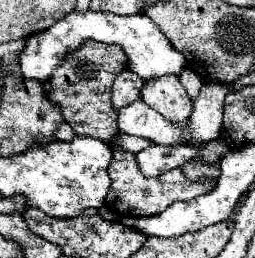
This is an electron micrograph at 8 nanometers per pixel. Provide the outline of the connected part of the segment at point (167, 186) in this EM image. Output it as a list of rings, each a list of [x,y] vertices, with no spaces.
[[[115,151],[113,153],[113,161],[109,165],[109,177],[113,181],[111,189],[109,189],[109,197],[105,199],[107,209],[111,209],[113,213],[119,215],[155,215],[165,211],[173,201],[189,201],[197,195],[205,195],[209,191],[213,191],[217,187],[217,181],[213,179],[199,179],[199,181],[189,181],[185,177],[185,173],[181,171],[181,167],[167,171],[159,177],[143,177],[143,173],[137,169],[137,161],[133,153],[125,153],[125,151]]]

